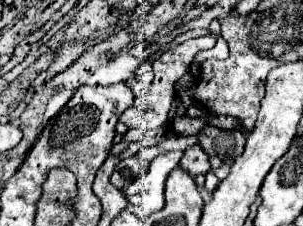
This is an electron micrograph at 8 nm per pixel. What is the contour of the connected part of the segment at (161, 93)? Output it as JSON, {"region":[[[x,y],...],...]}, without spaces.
{"region":[[[202,35],[202,37],[198,37],[198,39],[188,39],[188,41],[184,41],[184,43],[176,45],[176,47],[172,47],[172,49],[168,49],[166,53],[162,53],[162,55],[154,61],[154,81],[150,83],[150,87],[148,87],[144,93],[140,93],[140,95],[134,99],[132,107],[128,107],[128,109],[122,113],[120,121],[126,123],[128,129],[138,127],[140,131],[156,129],[156,127],[168,123],[170,103],[172,103],[172,99],[176,97],[176,91],[174,91],[176,81],[188,71],[188,67],[190,67],[190,63],[192,63],[194,55],[196,55],[200,49],[210,49],[214,43],[216,43],[214,35]]]}

